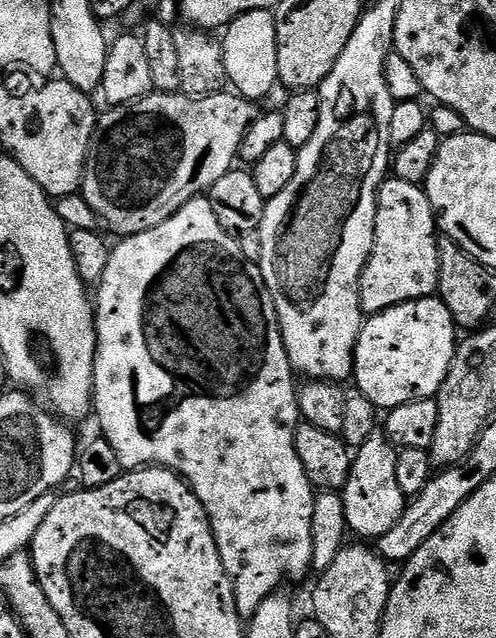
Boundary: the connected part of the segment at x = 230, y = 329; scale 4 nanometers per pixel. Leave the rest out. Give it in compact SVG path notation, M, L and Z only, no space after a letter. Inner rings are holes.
M200 195L194 197L189 203L181 206L177 212L169 219L165 219L165 223L161 223L157 227L153 227L149 231L141 231L132 237L124 237L112 248L109 255L109 267L105 267L105 275L99 280L97 292L94 294L93 304L95 306L95 395L93 398L93 413L97 418L99 416L99 425L101 428L102 437L113 446L113 451L117 451L118 457L121 459L124 470L146 469L148 467L158 467L160 469L172 469L174 473L179 474L191 490L197 495L197 499L201 499L201 503L205 507L205 511L211 520L213 527L213 535L217 543L217 551L221 555L221 563L225 563L225 571L229 575L229 579L235 588L235 598L237 599L237 611L240 617L250 619L254 617L255 612L267 599L272 597L277 592L284 588L283 580L288 577L291 581L303 581L307 577L307 572L312 572L312 561L314 559L314 543L313 543L313 523L311 520L314 517L314 507L316 503L317 493L313 488L310 479L305 475L305 467L301 467L301 459L297 459L297 447L295 446L295 429L301 424L301 414L299 412L299 395L297 392L297 384L295 385L295 377L297 378L296 370L291 368L291 360L285 351L285 343L281 335L281 327L277 319L277 307L273 303L273 295L269 291L269 287L263 278L263 272L260 271L258 264L249 260L245 255L245 251L241 251L238 240L232 234L227 233L221 227L221 223L217 223L217 215L213 212L213 203L210 196Z

